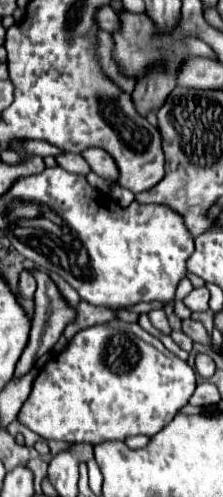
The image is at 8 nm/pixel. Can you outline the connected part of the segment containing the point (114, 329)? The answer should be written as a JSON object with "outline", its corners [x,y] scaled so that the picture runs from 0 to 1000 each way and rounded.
{"outline":[[[507,646],[507,650],[426,654],[426,658],[399,658],[399,662],[354,666],[318,682],[318,690],[300,694],[300,702],[283,710],[265,710],[238,726],[211,726],[193,734],[193,742],[175,746],[166,763],[148,767],[148,787],[139,787],[130,803],[103,811],[103,819],[94,819],[94,827],[85,827],[76,839],[85,839],[85,851],[103,851],[148,871],[184,875],[202,887],[247,883],[247,887],[283,887],[283,891],[408,891],[408,895],[444,895],[462,887],[561,887],[587,875],[659,875],[659,879],[704,875],[848,811],[848,799],[865,795],[865,787],[874,787],[874,746],[830,726],[812,726],[794,714],[776,714],[713,682],[695,682],[686,674],[668,674],[659,666],[641,666],[614,650]]]}

